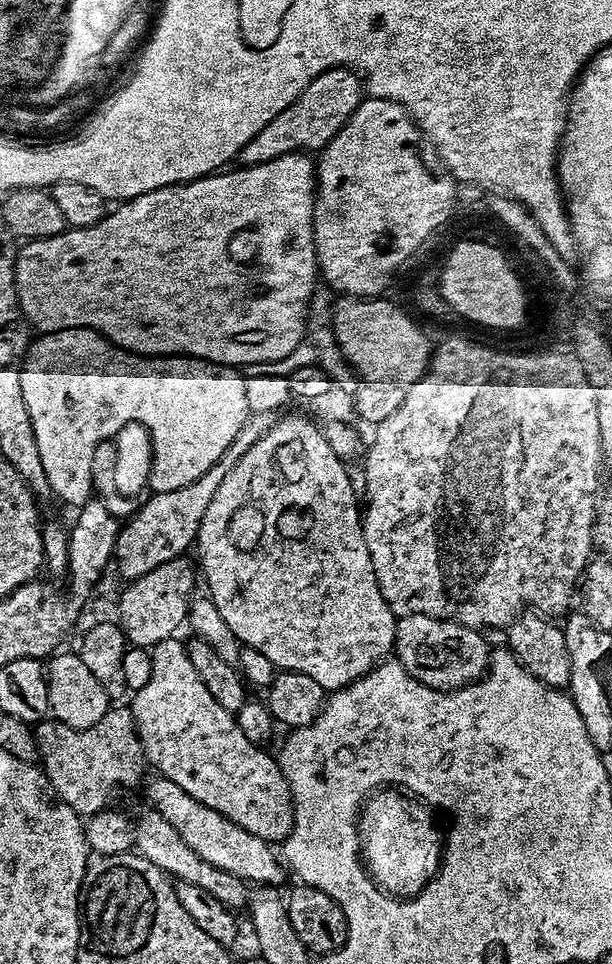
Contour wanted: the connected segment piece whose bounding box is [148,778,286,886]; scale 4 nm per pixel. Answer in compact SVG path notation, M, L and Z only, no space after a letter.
M156 778L148 788L148 796L152 799L149 800L151 807L160 812L162 818L166 818L166 822L170 822L170 826L174 826L174 830L182 834L190 848L206 858L206 862L210 862L210 866L218 866L218 870L226 870L238 879L256 886L283 885L286 868L278 852L276 857L276 852L272 849L275 847L269 841L242 830L242 826L230 822L230 818L206 806L198 798L182 790L182 786L165 778Z

